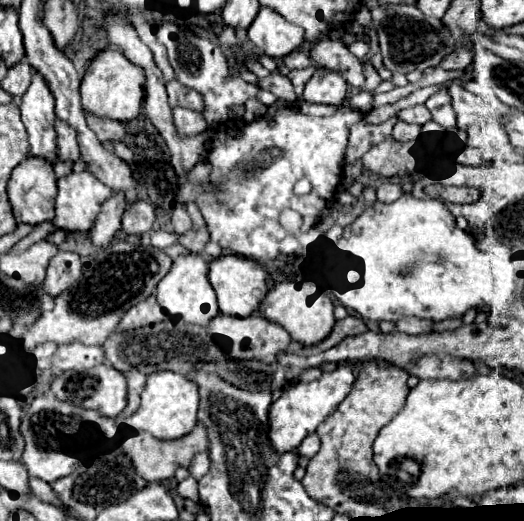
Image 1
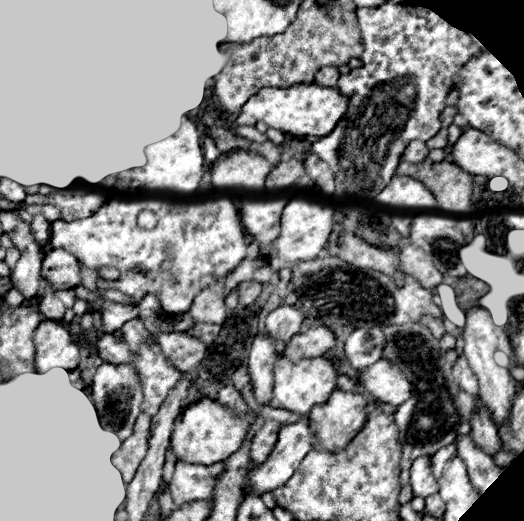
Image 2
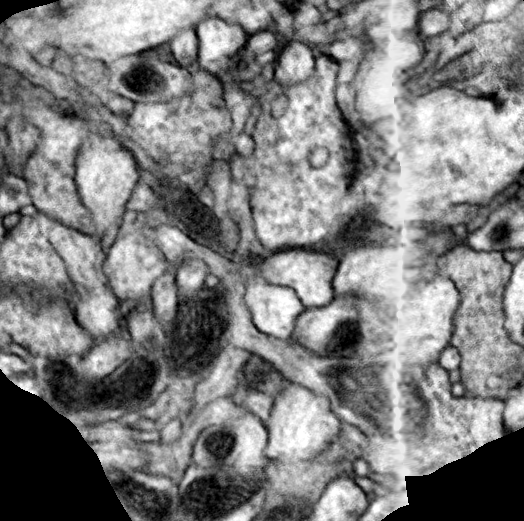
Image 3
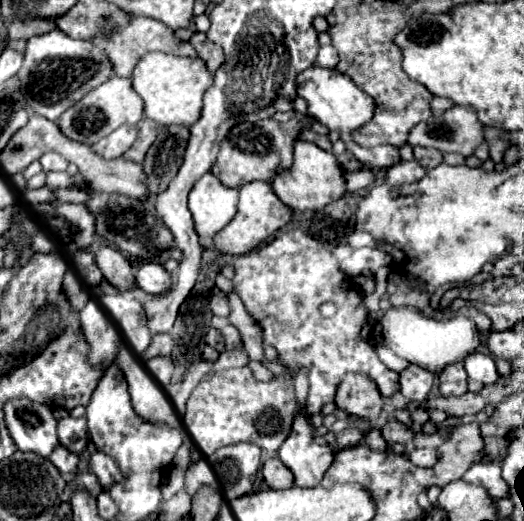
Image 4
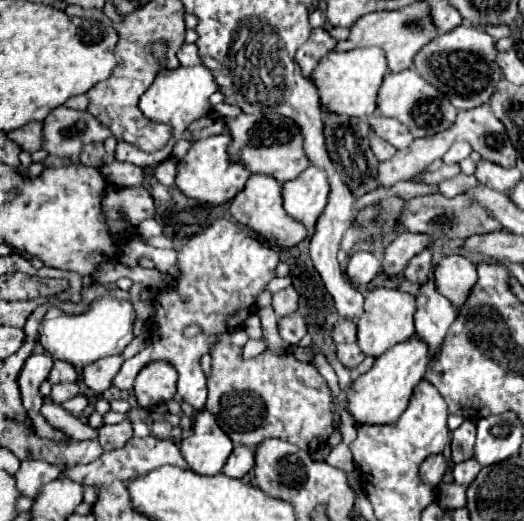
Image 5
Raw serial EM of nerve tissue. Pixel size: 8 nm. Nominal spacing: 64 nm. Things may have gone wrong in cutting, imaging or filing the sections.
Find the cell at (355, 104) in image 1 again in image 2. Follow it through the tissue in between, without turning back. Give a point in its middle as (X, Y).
(41, 229)

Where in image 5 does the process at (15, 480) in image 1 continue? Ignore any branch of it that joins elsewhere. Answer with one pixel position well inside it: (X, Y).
(514, 70)

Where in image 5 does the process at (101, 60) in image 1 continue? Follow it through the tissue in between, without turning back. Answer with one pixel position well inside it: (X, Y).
(380, 397)

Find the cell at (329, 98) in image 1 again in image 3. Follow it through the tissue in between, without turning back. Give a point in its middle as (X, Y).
(294, 63)

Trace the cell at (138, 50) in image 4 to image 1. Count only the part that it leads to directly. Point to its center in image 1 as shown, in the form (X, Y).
(155, 459)

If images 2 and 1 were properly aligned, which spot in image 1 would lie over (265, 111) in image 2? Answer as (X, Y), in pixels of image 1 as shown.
(330, 379)

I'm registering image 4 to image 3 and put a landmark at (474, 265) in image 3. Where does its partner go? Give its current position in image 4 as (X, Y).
(401, 118)

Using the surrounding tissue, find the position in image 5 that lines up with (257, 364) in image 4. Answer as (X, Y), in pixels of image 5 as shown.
(253, 356)

